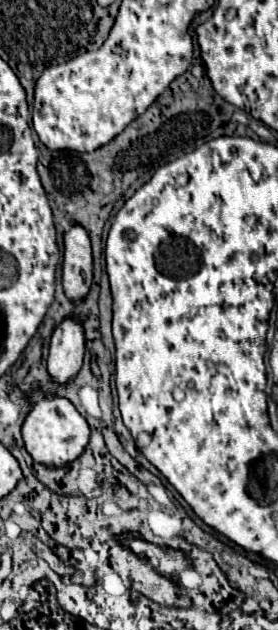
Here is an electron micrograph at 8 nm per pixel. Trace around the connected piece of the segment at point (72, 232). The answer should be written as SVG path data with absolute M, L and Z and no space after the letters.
M77 222L63 234L63 290L69 300L85 298L93 280L93 258L91 258L91 242L85 228Z

